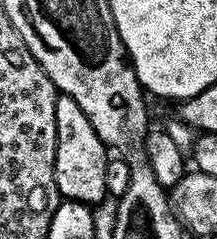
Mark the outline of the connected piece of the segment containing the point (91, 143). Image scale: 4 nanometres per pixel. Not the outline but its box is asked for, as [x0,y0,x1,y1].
[55,94,109,206]

